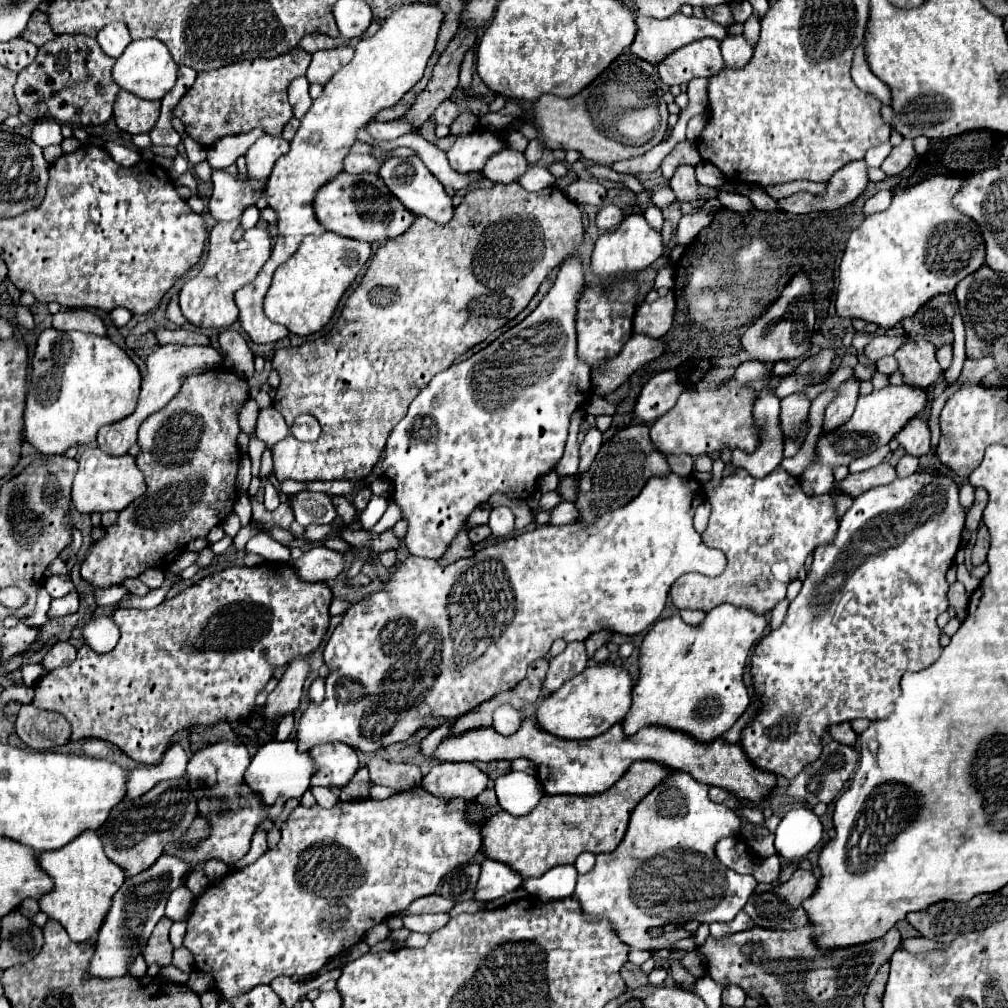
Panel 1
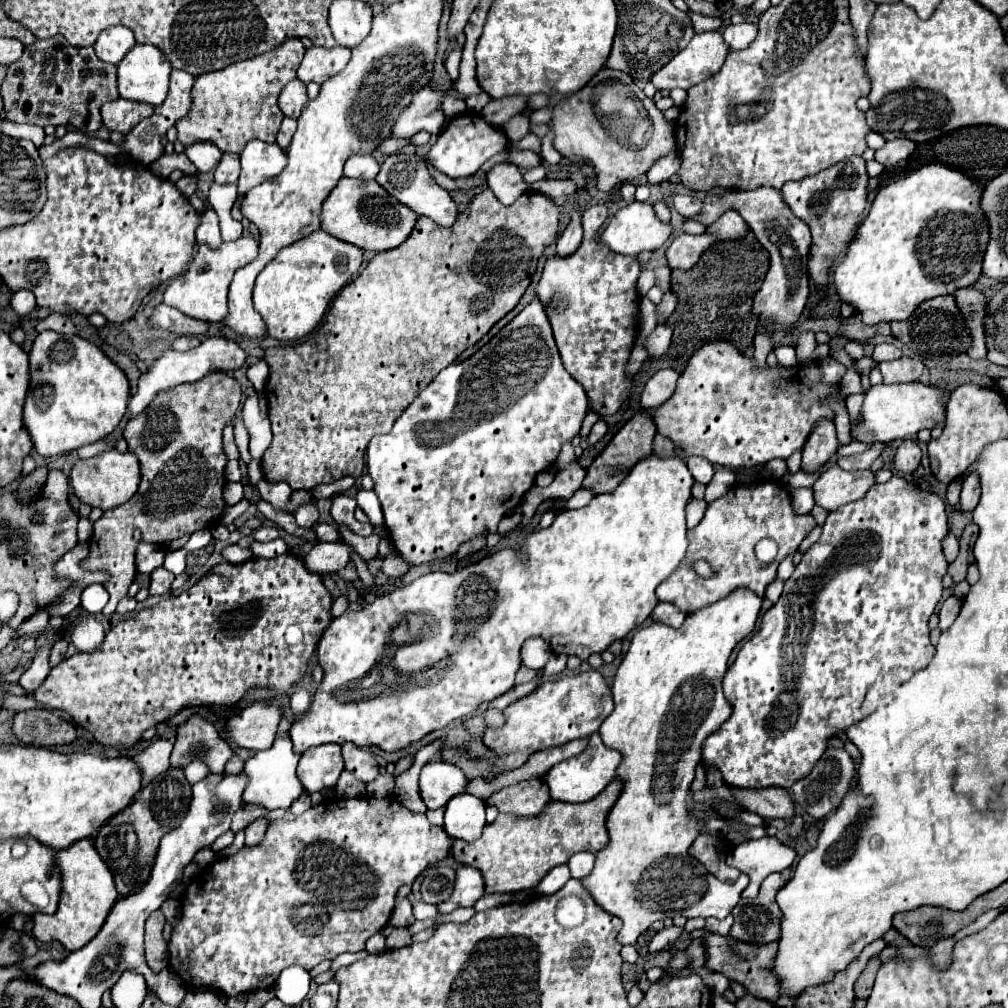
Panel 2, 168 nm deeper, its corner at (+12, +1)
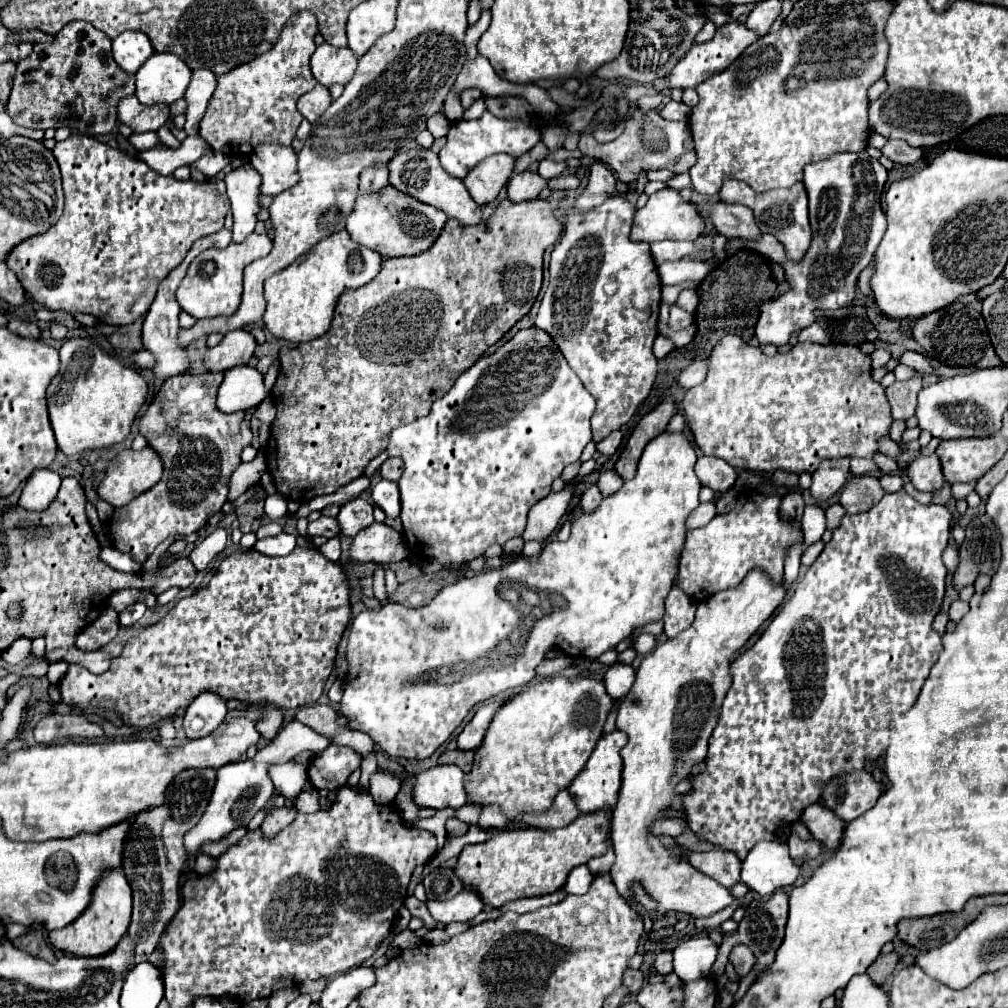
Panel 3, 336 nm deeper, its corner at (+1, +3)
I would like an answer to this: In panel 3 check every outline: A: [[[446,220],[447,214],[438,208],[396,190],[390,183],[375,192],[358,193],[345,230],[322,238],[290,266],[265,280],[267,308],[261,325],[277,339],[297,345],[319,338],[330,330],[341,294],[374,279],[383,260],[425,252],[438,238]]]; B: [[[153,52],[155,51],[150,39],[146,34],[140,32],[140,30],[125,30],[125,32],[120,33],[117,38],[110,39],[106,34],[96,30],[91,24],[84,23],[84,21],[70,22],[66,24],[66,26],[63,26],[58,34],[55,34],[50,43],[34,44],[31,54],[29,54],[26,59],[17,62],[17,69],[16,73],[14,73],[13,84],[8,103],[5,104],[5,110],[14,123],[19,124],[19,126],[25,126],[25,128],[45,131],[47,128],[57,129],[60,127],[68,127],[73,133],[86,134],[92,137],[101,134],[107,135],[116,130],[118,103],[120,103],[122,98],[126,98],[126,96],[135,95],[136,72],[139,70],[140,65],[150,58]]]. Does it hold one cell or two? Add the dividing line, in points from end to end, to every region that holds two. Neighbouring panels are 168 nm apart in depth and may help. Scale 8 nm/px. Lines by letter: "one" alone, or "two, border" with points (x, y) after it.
A: two, border (345, 229), (357, 243), (373, 249), (384, 259)
B: two, border (111, 39), (110, 46), (113, 60), (123, 70), (135, 74)

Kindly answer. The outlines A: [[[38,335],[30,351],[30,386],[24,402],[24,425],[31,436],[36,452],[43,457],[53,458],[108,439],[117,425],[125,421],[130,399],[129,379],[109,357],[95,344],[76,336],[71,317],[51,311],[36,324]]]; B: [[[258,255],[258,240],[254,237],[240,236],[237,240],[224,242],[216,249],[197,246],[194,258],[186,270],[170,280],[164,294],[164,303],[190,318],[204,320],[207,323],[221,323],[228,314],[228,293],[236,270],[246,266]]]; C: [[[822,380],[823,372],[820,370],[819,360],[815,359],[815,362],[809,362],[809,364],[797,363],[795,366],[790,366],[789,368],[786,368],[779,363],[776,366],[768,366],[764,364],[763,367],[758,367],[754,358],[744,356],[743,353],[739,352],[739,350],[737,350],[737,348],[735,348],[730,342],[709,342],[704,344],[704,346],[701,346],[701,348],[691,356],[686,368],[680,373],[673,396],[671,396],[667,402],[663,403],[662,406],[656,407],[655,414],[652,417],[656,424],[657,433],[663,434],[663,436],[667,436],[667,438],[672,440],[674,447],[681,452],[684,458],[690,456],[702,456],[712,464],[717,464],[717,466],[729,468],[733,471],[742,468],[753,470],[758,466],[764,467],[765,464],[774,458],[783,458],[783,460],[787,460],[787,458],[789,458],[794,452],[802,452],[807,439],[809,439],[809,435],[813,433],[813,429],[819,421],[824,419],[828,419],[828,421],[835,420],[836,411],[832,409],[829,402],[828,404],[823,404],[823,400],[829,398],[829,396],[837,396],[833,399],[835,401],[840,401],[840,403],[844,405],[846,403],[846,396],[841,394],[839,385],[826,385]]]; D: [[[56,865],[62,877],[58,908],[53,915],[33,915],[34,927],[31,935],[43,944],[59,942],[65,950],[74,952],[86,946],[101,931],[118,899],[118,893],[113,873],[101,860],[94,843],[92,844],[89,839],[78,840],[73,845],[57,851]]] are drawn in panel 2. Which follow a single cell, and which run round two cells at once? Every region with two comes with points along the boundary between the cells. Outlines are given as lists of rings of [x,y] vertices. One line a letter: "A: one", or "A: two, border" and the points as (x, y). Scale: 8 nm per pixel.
A: two, border (38, 333), (43, 330), (52, 330), (56, 333), (75, 335)
B: one
C: one
D: one

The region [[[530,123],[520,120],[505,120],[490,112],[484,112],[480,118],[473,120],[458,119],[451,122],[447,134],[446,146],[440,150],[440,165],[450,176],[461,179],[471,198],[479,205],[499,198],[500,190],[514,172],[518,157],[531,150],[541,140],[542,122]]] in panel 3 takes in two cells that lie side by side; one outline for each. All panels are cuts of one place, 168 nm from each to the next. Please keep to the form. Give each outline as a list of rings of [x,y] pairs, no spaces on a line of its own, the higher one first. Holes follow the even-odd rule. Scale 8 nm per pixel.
[[[484,112],[480,118],[473,120],[458,119],[451,122],[447,134],[446,146],[440,150],[438,157],[440,165],[450,176],[464,179],[468,172],[475,168],[479,162],[495,154],[507,153],[520,157],[531,150],[531,148],[541,140],[542,122],[540,120],[530,123],[520,120],[505,120],[498,118],[490,112]]]
[[[507,153],[495,154],[479,162],[461,181],[465,184],[471,198],[479,205],[499,198],[500,190],[514,172],[518,157]]]

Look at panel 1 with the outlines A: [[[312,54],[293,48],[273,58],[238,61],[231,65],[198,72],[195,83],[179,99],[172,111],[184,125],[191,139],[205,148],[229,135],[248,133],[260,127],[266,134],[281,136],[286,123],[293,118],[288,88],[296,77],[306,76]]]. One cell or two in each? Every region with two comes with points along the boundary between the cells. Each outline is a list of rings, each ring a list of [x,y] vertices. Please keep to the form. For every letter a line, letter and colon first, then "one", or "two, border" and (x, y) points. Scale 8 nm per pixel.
A: one

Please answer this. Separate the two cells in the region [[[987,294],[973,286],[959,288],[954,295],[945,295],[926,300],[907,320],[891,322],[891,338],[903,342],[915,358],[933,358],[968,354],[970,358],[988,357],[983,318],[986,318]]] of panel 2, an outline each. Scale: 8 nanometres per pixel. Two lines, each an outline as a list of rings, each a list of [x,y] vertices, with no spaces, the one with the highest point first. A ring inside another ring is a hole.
[[[973,286],[959,288],[954,293],[959,311],[967,325],[968,333],[971,334],[972,348],[967,354],[970,358],[981,359],[988,357],[986,348],[986,335],[984,335],[983,318],[986,318],[987,294]]]
[[[945,295],[926,300],[907,320],[891,322],[891,338],[903,342],[914,354],[915,358],[933,358],[966,354],[972,348],[971,334],[957,307],[954,295]]]

